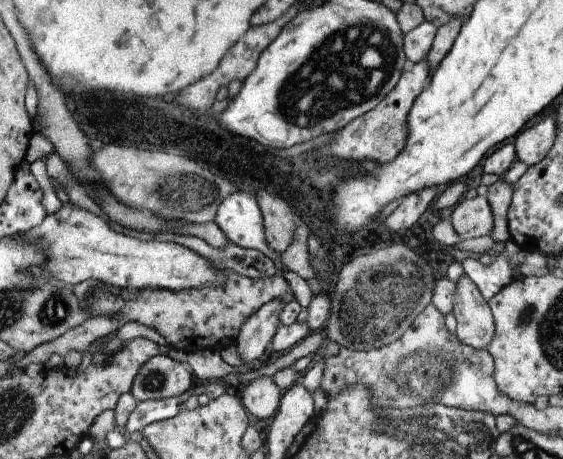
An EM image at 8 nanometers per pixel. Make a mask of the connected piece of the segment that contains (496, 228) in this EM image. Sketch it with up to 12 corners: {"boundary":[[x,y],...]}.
{"boundary":[[502,178],[488,186],[486,202],[494,212],[490,238],[508,242],[508,204],[512,186]]}

